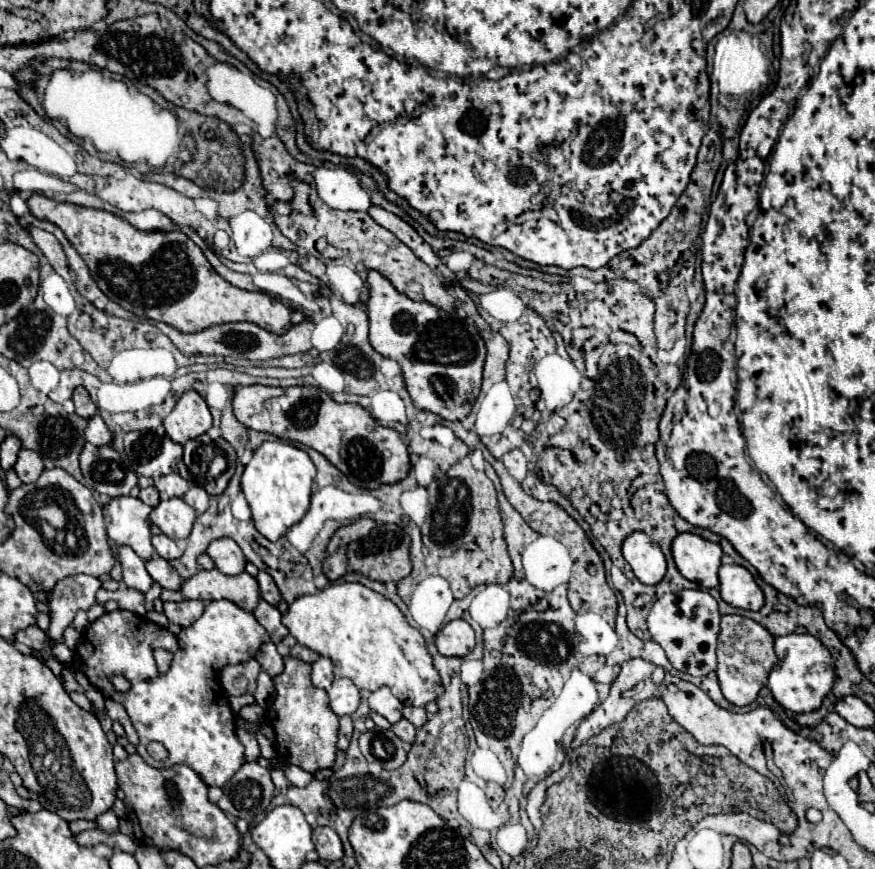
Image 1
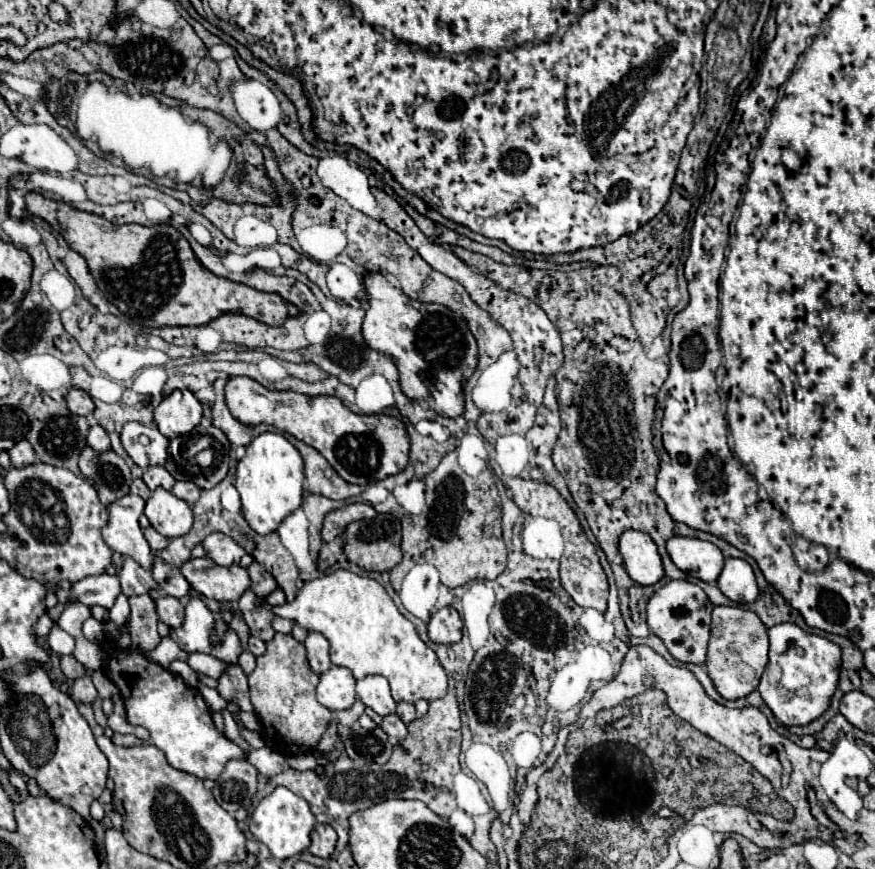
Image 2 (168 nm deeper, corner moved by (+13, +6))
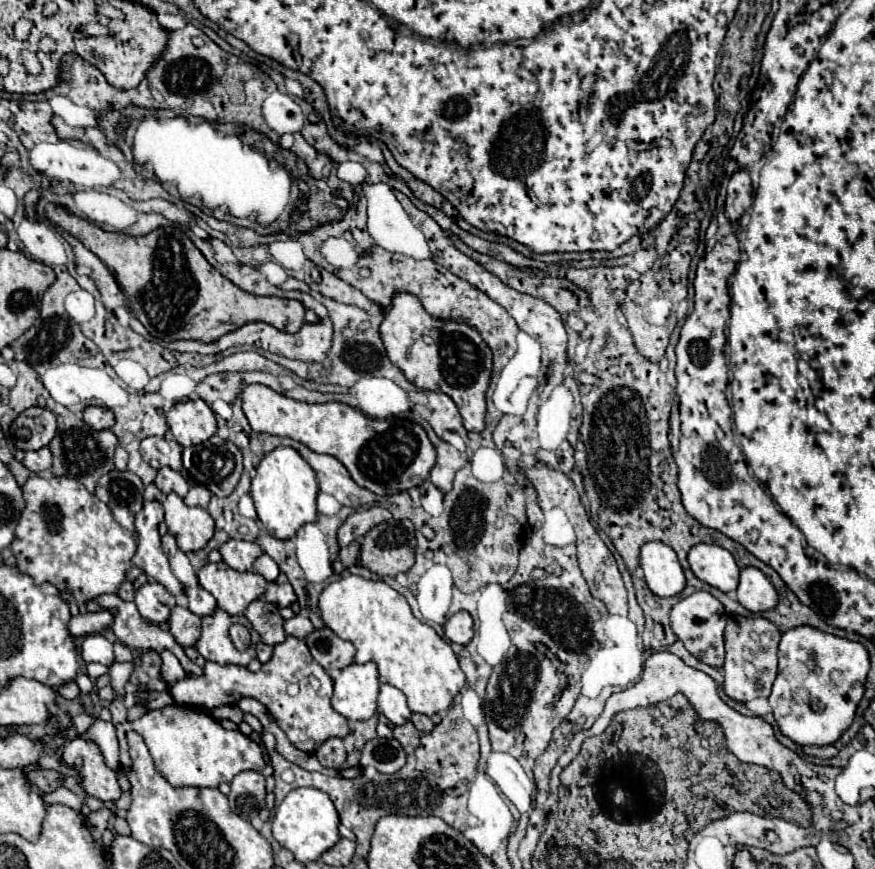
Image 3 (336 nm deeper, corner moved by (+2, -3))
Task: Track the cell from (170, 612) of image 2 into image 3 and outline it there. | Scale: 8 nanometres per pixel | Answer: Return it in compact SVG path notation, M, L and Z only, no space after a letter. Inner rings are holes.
M174 606L168 624L170 624L170 634L182 648L194 646L196 640L200 638L200 618L192 614L188 608Z

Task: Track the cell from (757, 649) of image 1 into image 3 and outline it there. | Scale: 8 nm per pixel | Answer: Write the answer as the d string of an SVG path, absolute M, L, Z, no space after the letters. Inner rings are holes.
M732 616L726 626L726 662L724 662L724 692L736 702L748 702L754 698L768 698L770 688L776 678L778 670L778 642L780 642L780 630L766 618L762 616Z

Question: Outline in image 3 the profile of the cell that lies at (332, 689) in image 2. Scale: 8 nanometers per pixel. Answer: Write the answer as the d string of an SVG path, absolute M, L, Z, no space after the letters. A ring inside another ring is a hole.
M374 662L350 664L334 680L332 708L348 720L368 720L378 710L378 692L380 680Z

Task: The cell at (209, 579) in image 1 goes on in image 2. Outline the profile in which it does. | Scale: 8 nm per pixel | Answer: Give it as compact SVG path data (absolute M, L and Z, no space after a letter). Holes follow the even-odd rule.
M209 557L183 563L181 575L197 593L217 601L237 601L251 585L249 575L243 567L219 567Z

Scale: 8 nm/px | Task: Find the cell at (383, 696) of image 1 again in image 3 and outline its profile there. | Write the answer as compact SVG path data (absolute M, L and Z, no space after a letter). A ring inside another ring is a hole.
M390 684L380 686L378 712L382 712L394 726L402 726L402 724L410 722L410 716L412 716L410 708L406 704L406 696Z

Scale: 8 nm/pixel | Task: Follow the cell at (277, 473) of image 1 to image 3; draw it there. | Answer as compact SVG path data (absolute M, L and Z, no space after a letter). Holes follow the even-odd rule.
M276 448L262 458L256 468L256 478L252 480L250 496L256 504L256 512L268 534L274 538L292 538L300 526L316 522L316 474L310 464L294 448Z

